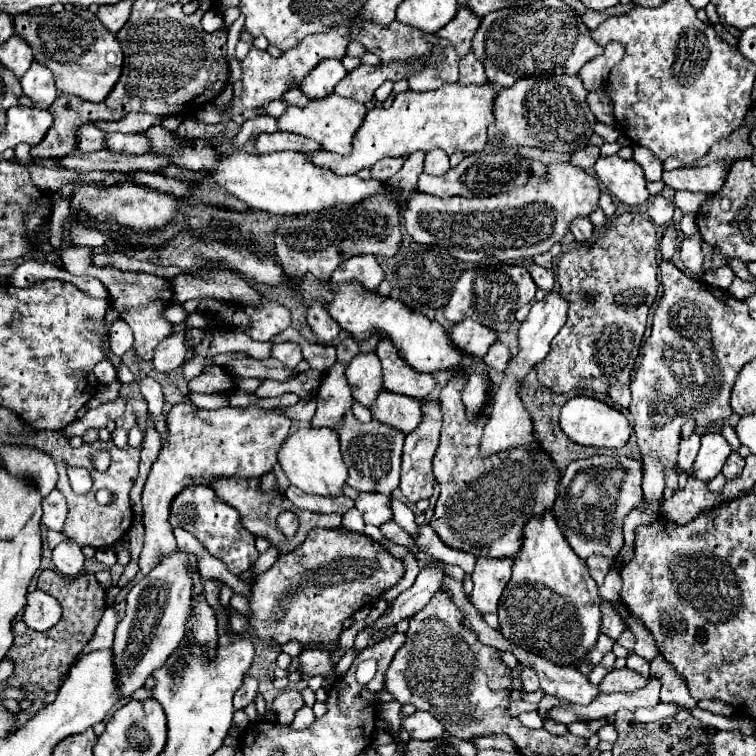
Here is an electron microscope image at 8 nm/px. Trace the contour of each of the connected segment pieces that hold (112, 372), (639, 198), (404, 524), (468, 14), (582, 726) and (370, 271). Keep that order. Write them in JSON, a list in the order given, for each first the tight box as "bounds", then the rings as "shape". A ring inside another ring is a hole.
[{"bounds":[94,359,116,385],"shape":[[[108,359],[100,361],[100,363],[94,367],[94,375],[96,375],[96,379],[98,379],[102,385],[110,385],[110,383],[116,381],[116,369],[114,369],[114,365],[112,365]]]},{"bounds":[594,155,650,205],"shape":[[[618,155],[600,157],[594,169],[604,187],[624,205],[644,205],[650,199],[644,169],[634,159],[626,161]]]},{"bounds":[390,497,418,535],"shape":[[[390,497],[390,501],[392,501],[392,513],[394,513],[392,519],[394,519],[408,535],[416,535],[418,527],[416,527],[416,523],[414,523],[414,513],[412,513],[402,501],[398,501],[398,499],[394,499],[394,497]]]},{"bounds":[436,5,482,57],"shape":[[[462,5],[458,9],[456,17],[446,27],[442,27],[436,35],[448,39],[456,47],[456,53],[460,53],[460,57],[464,57],[470,51],[470,41],[472,41],[476,29],[480,27],[480,21],[482,19],[478,19],[472,13],[472,9],[468,9],[466,5]]]},{"bounds":[568,719,606,739],"shape":[[[600,719],[600,721],[586,721],[586,723],[572,723],[572,725],[568,725],[568,729],[570,729],[572,735],[590,739],[592,735],[596,735],[596,731],[598,731],[602,725],[606,725],[606,719]]]},{"bounds":[332,255,384,291],"shape":[[[356,255],[338,265],[338,269],[332,273],[332,283],[350,283],[350,281],[358,281],[364,289],[374,291],[384,281],[384,273],[376,257]]]}]

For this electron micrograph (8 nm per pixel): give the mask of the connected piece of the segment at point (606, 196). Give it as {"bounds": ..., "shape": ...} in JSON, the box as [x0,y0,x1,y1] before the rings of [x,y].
{"bounds":[600,187,616,219],"shape":[[[602,187],[602,195],[600,195],[600,209],[606,213],[608,219],[614,219],[614,213],[616,213],[616,205],[612,203],[612,197],[610,193]]]}

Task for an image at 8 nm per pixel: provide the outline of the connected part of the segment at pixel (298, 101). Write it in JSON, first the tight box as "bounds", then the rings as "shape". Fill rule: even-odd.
{"bounds":[280,88,311,107],"shape":[[[291,88],[286,93],[284,93],[280,99],[287,102],[291,106],[299,107],[304,107],[311,101],[301,92],[300,89],[297,88]]]}

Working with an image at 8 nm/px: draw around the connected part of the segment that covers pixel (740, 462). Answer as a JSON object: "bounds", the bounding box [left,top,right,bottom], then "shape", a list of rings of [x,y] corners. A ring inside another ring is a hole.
{"bounds":[722,453,744,479],"shape":[[[730,453],[722,473],[724,473],[726,479],[734,479],[734,477],[738,477],[742,473],[742,469],[744,469],[744,459],[738,453]]]}

